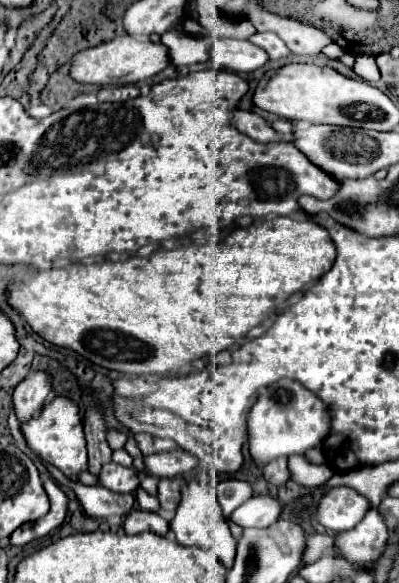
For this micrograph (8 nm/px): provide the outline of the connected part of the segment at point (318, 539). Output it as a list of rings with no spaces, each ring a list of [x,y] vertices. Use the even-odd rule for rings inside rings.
[[[307,534],[305,538],[305,550],[303,550],[303,564],[311,564],[323,556],[331,548],[331,536],[329,534]]]

